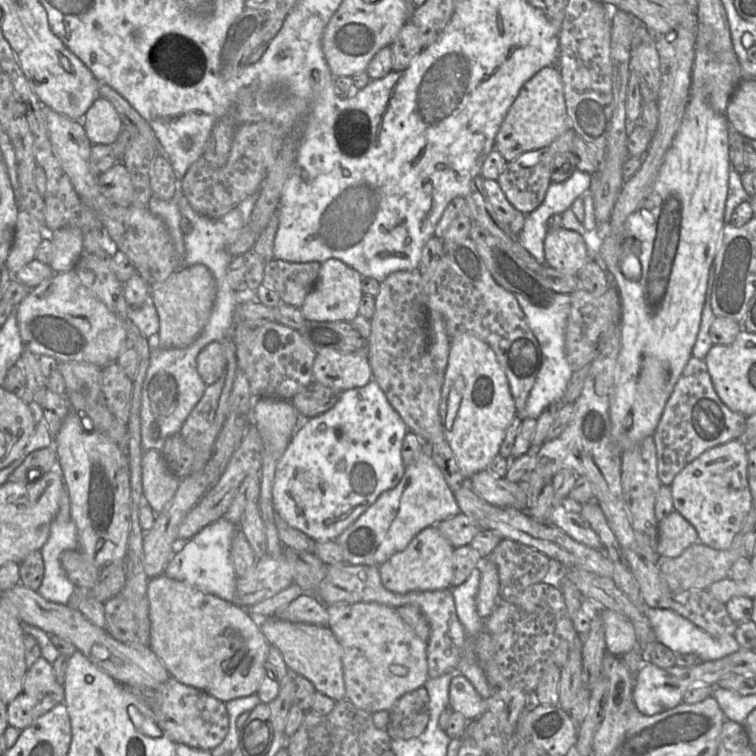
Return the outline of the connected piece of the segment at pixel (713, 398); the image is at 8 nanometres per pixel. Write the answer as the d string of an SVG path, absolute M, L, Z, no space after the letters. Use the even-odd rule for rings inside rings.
M691 356L665 404L653 434L657 474L662 485L670 486L674 477L704 451L742 437L746 418L730 410L720 400L705 361Z

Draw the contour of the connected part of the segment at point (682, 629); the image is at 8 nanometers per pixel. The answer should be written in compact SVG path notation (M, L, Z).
M645 608L656 641L675 654L695 654L702 662L724 658L739 651L733 636L714 638L670 609Z

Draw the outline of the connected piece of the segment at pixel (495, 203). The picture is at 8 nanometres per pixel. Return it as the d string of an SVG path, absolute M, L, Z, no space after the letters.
M484 179L484 189L498 219L516 236L523 229L526 215L507 200L497 180Z

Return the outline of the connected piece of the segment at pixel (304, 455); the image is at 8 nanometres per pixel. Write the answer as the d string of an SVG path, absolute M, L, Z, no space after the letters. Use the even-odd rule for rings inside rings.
M374 379L363 387L343 391L333 408L301 421L279 459L272 487L276 513L316 543L335 541L383 492L401 481L406 470L401 448L407 432L407 425Z

